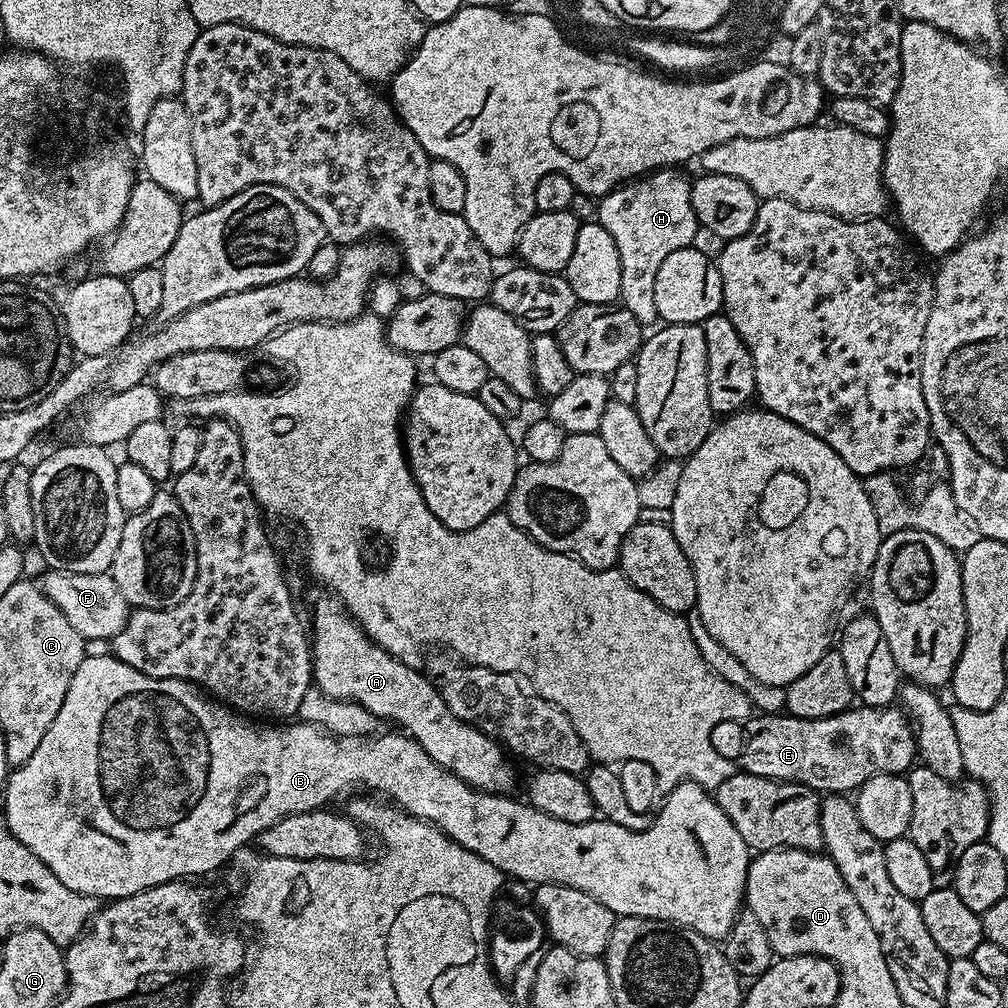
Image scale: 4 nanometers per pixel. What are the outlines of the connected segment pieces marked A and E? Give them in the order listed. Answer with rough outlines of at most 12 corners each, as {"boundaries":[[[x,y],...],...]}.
{"boundaries":[[[335,595],[312,608],[315,687],[393,720],[479,792],[516,784],[509,753],[458,719],[419,667]],[[896,706],[756,714],[739,767],[817,794],[907,773]]]}

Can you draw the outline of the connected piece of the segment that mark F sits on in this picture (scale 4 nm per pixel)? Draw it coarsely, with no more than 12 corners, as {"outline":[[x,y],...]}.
{"outline":[[48,568],[40,589],[85,641],[111,641],[130,605],[108,572]]}

